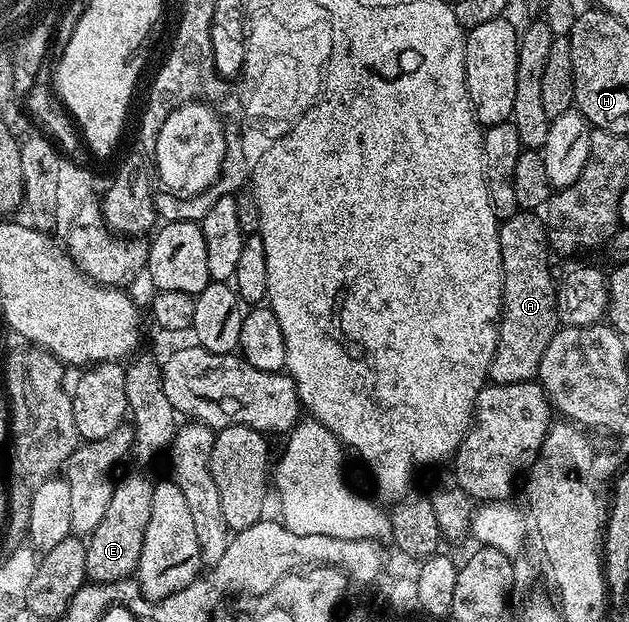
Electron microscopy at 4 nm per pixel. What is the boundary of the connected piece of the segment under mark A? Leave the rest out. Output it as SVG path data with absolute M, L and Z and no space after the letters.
M518 212L504 219L499 226L501 249L501 320L497 324L497 346L489 365L488 381L506 386L532 382L551 336L559 329L557 288L549 271L551 251L545 223L536 213Z

